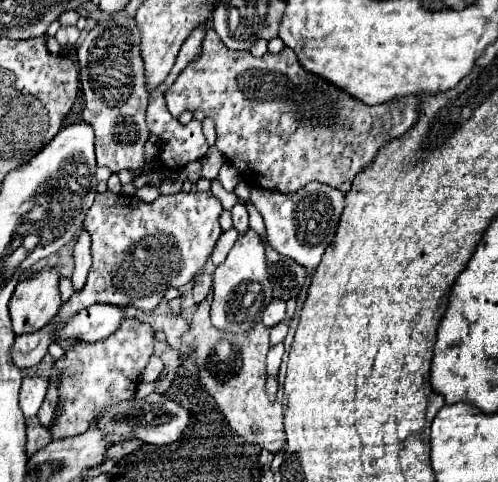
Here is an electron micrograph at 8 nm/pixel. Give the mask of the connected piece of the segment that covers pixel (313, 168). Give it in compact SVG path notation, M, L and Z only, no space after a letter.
M208 29L204 35L202 57L188 65L166 91L166 103L174 117L180 117L184 111L204 111L206 117L216 123L216 147L238 169L240 179L250 187L280 191L286 195L296 193L296 189L302 189L310 181L320 181L346 193L352 187L354 177L376 157L378 149L390 139L404 135L416 123L420 111L418 97L402 97L390 103L366 105L324 79L306 73L292 49L286 47L278 55L266 53L256 59L250 51L228 49L220 37L216 37L214 29Z

